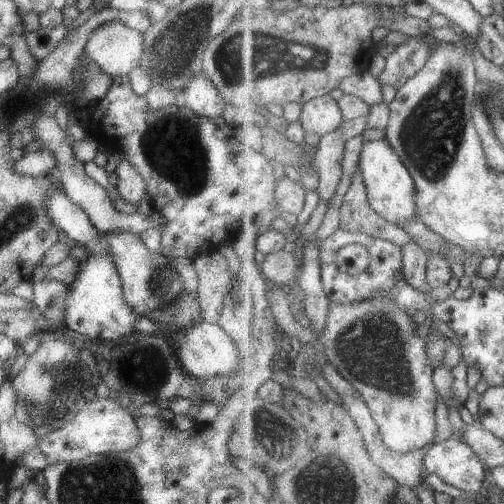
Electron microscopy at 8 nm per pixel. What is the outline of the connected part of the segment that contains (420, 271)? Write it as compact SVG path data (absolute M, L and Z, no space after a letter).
M416 241L405 244L403 249L405 254L405 266L402 272L406 274L410 284L413 284L423 293L429 294L433 289L427 277L429 260L432 256Z

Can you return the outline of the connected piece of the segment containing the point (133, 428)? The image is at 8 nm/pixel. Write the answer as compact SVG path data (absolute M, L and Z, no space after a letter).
M96 397L74 414L73 419L60 425L42 438L37 444L42 454L47 457L49 464L71 463L79 461L88 455L105 455L108 453L121 453L134 448L141 436L135 423L136 417L131 410L126 410L110 397Z

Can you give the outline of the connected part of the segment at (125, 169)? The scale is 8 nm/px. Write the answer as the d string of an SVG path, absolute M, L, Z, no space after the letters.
M124 158L119 160L115 172L118 177L118 184L115 186L119 196L126 202L138 205L147 194L146 181L140 176L136 167Z

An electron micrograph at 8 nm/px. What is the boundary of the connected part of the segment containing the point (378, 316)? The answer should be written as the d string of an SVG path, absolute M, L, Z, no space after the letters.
M380 293L352 304L331 303L327 329L323 333L329 359L364 395L380 425L386 444L406 454L433 444L438 436L438 388L435 366L429 350L429 336L420 336L418 326L406 307L400 306L390 293Z

